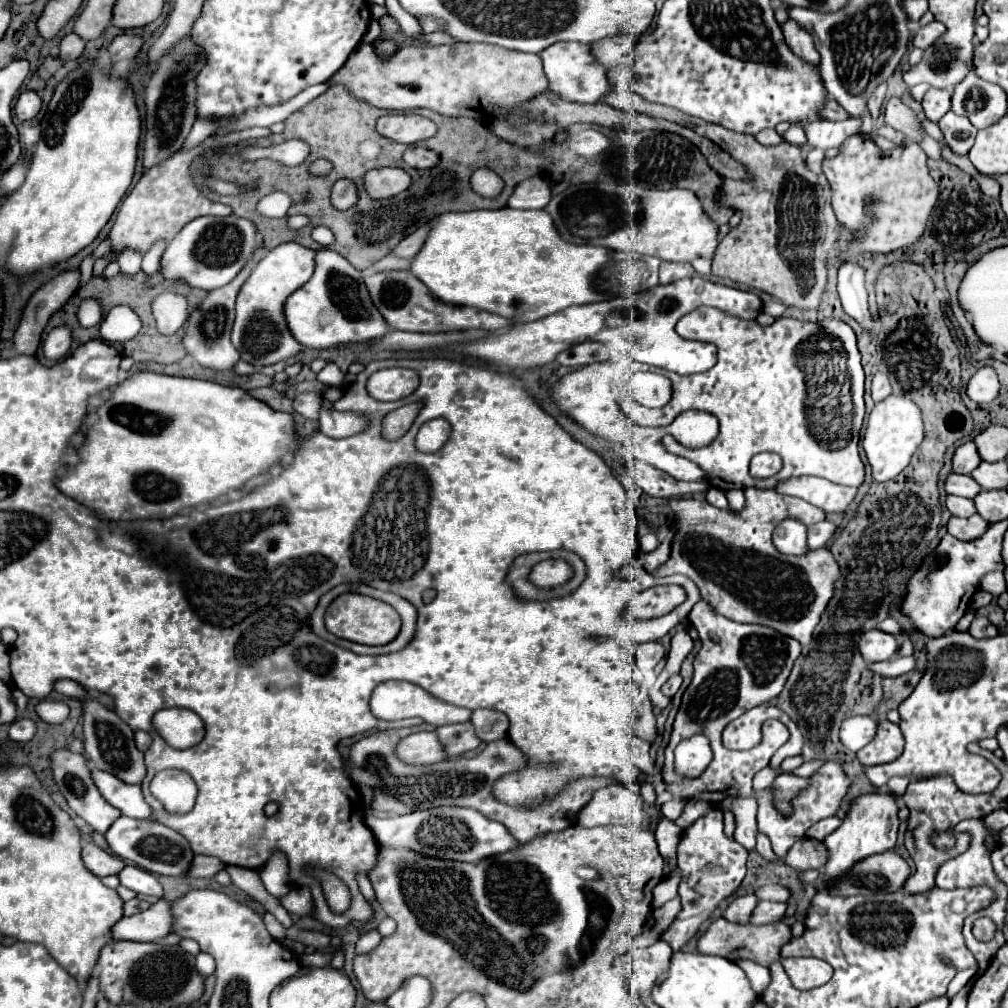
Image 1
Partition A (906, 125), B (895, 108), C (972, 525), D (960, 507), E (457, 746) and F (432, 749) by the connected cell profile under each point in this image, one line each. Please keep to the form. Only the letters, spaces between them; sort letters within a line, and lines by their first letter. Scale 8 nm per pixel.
A B
C
D
E
F

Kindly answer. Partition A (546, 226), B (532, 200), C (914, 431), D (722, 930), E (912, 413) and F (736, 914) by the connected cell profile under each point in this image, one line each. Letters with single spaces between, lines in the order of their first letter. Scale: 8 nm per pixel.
A
B
C E
D
F

